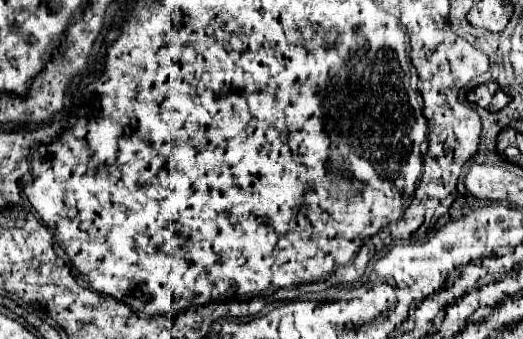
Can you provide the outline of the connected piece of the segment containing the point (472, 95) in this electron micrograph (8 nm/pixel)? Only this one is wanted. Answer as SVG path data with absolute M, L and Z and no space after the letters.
M490 81L470 90L467 93L467 100L485 109L490 109L492 98L498 89L499 85L497 82Z

